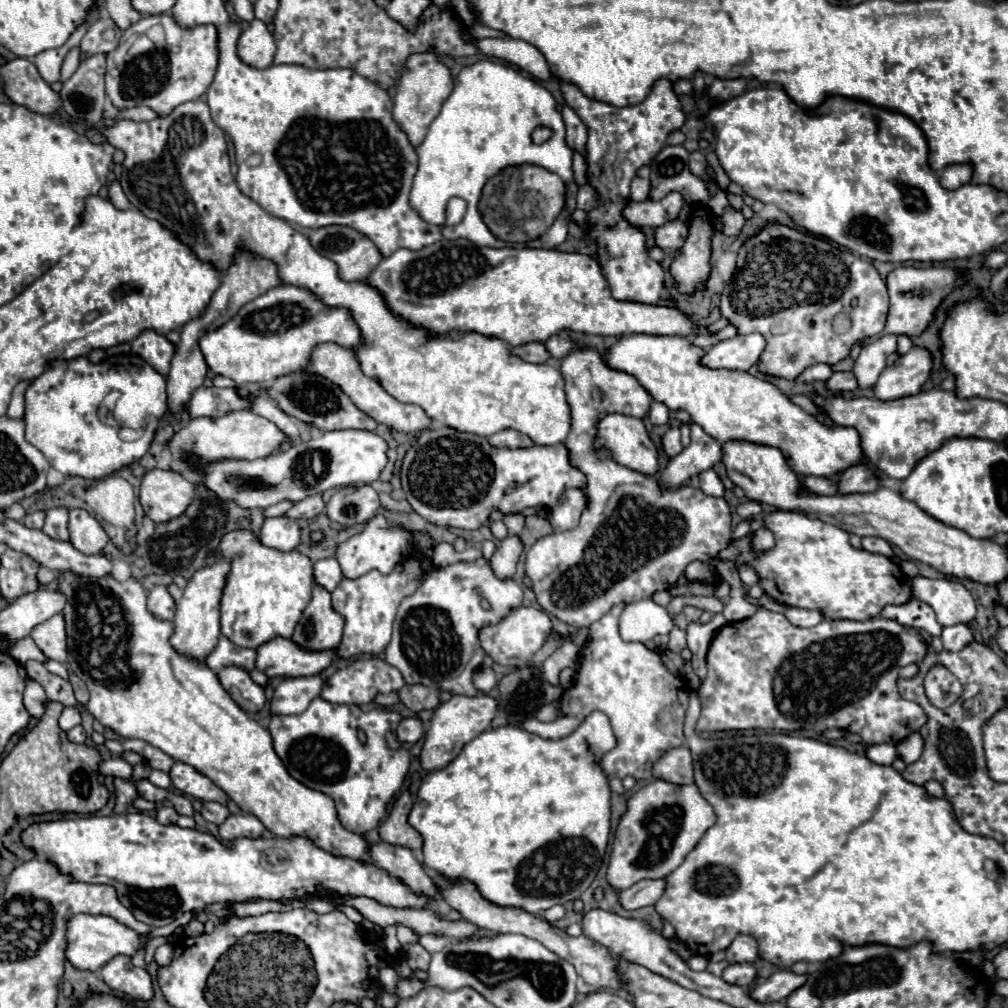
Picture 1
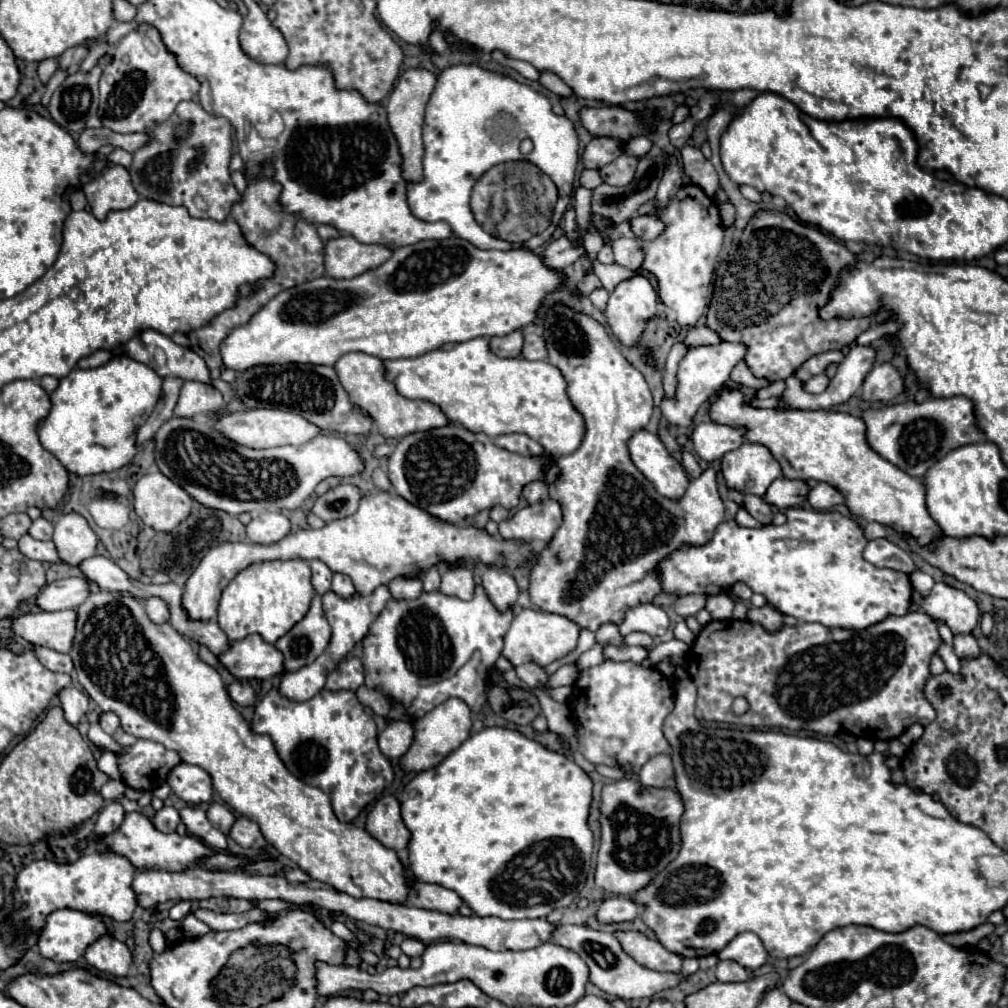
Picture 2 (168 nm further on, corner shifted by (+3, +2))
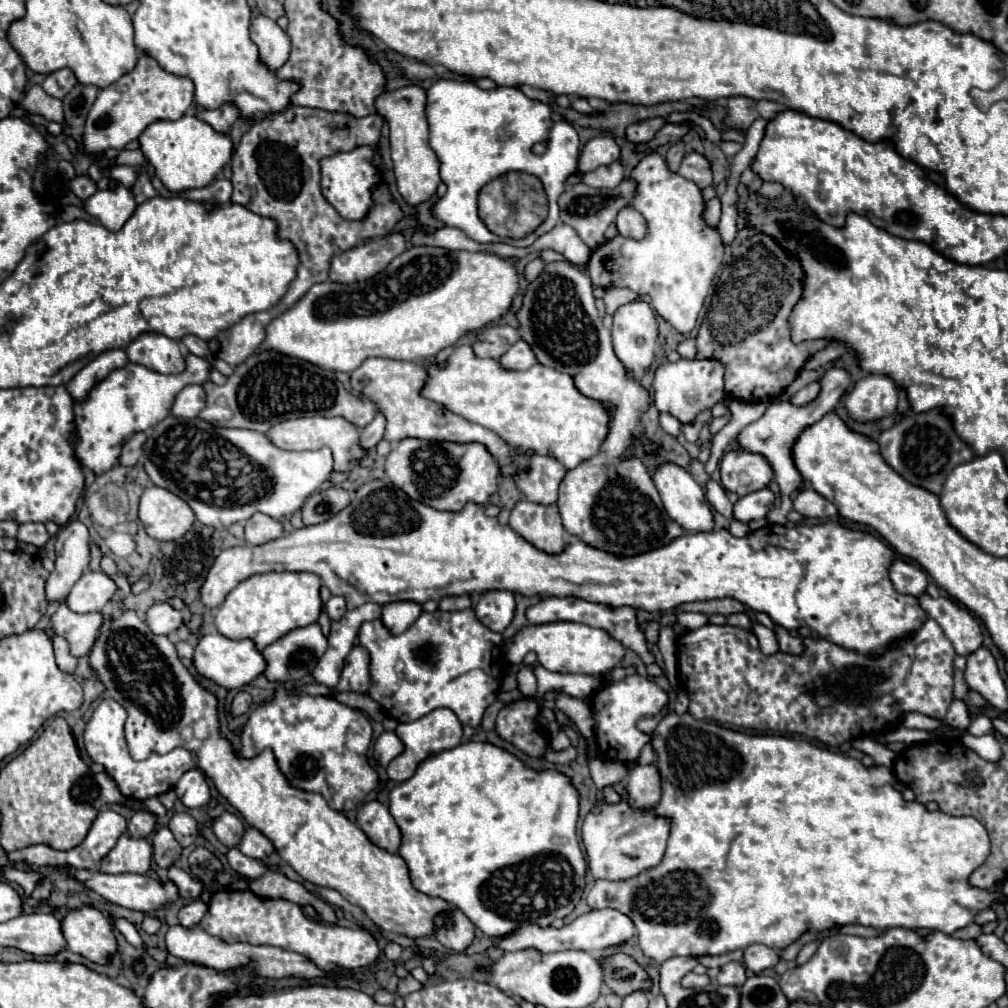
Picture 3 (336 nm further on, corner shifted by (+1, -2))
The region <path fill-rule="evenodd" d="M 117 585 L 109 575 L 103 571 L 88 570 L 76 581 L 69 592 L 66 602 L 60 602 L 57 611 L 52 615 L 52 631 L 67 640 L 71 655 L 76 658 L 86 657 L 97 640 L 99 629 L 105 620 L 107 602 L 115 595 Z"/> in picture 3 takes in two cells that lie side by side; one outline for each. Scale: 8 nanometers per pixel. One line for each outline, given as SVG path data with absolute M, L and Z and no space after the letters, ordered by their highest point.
M89 569L73 585L66 605L75 613L103 612L115 595L115 589L117 585L109 575L100 569Z
M60 602L57 611L52 615L52 631L67 640L71 655L76 658L86 657L97 640L99 629L102 629L105 613L75 613Z

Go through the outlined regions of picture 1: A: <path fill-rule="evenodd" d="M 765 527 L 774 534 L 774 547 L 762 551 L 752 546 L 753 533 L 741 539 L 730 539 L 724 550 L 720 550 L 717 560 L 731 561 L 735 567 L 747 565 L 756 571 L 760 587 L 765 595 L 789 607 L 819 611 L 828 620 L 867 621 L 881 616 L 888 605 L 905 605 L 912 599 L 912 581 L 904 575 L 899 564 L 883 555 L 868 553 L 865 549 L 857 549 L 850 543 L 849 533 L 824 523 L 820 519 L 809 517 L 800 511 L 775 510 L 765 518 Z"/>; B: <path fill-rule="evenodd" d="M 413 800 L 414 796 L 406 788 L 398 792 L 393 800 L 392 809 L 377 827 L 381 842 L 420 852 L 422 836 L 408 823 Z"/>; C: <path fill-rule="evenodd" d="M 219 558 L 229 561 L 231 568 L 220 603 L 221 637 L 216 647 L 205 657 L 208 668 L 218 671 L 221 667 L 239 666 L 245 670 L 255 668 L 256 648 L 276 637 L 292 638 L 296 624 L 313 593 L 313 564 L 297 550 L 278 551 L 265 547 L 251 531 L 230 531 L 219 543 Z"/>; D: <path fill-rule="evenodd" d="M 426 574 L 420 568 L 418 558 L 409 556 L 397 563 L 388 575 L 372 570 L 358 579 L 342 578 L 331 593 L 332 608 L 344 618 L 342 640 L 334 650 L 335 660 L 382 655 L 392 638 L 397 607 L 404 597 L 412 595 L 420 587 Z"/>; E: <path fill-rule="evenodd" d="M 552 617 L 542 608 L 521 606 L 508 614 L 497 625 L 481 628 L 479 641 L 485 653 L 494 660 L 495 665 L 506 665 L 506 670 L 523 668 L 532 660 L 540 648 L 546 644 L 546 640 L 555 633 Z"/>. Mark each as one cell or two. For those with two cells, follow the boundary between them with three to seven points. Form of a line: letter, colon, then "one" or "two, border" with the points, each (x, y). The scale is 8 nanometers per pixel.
A: one
B: one
C: two, border (221, 635), (223, 634), (235, 644), (254, 650)
D: one
E: one

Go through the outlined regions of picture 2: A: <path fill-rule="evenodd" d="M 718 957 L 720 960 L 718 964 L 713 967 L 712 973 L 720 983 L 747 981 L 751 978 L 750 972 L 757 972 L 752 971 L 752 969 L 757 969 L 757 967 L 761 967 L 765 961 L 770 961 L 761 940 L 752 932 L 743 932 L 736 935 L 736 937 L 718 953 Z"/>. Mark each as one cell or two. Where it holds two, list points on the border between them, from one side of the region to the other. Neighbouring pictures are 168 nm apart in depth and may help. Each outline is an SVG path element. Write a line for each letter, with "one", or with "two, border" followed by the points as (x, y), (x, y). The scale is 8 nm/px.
A: two, border (720, 960), (735, 960), (749, 972)

